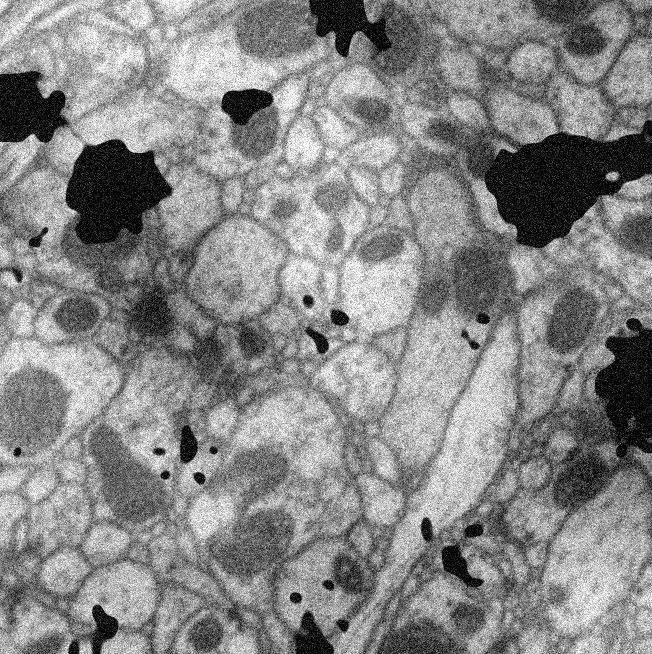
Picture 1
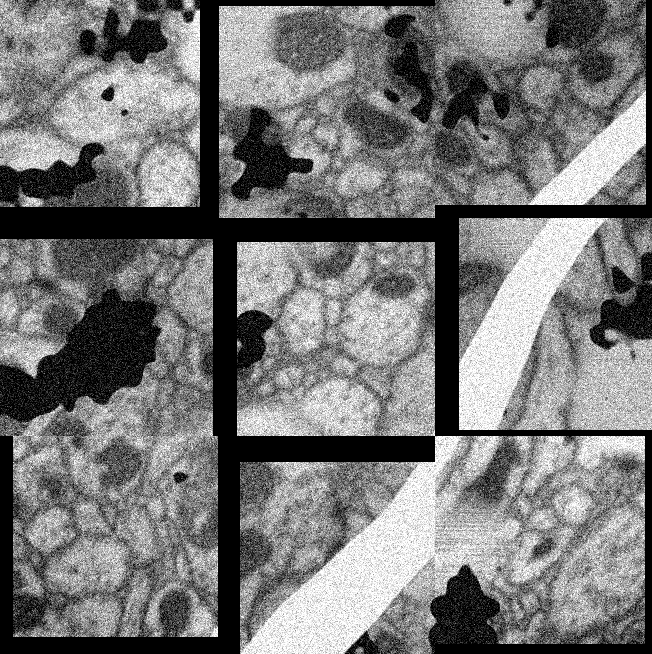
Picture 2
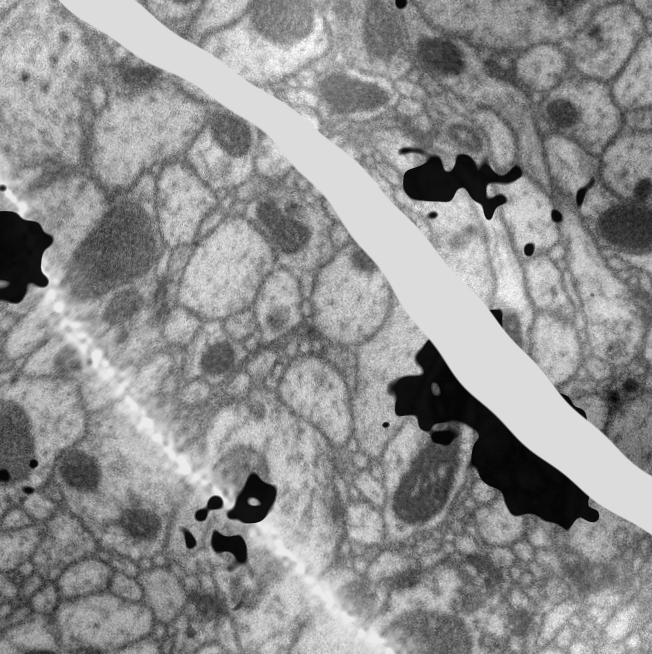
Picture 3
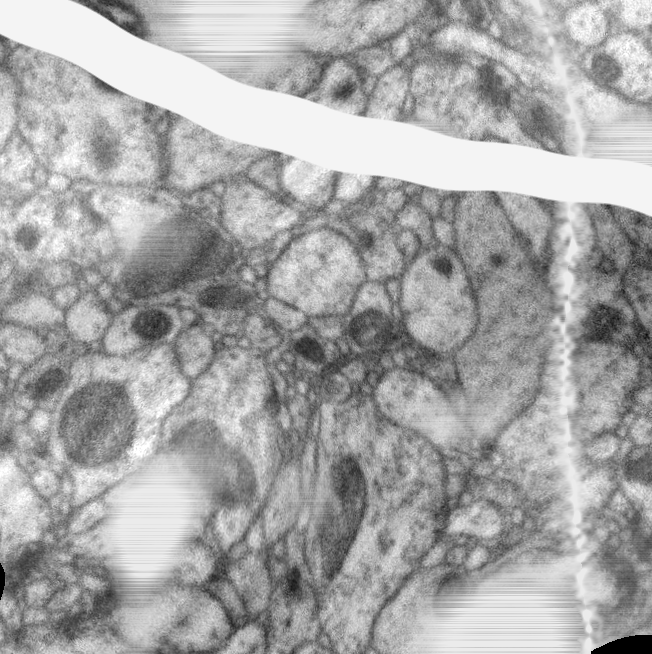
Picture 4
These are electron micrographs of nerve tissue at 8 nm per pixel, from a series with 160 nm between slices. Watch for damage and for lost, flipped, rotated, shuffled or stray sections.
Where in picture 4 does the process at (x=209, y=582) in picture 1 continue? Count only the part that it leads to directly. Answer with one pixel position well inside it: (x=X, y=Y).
(x=252, y=577)

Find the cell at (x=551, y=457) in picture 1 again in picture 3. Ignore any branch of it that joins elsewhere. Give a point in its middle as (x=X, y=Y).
(x=591, y=412)

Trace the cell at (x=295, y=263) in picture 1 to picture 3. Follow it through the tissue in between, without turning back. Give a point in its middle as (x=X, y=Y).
(x=278, y=309)

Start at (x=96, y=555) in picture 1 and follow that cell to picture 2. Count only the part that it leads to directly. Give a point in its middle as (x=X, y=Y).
(x=90, y=516)

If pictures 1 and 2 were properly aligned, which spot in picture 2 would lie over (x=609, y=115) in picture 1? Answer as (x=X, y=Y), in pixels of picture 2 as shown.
(x=638, y=164)

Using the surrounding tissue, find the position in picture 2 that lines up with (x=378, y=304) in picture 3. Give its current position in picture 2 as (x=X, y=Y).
(x=414, y=330)

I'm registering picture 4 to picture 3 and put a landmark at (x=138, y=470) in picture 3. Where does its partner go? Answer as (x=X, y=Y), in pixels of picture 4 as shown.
(x=242, y=418)

